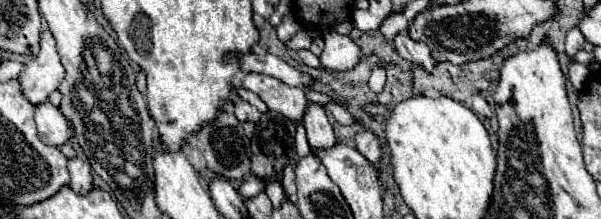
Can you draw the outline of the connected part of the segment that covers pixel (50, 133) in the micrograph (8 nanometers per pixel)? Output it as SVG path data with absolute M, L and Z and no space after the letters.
M50 102L36 106L36 128L38 128L38 138L50 146L60 146L68 142L68 138L72 136L70 124L60 114L60 110Z

